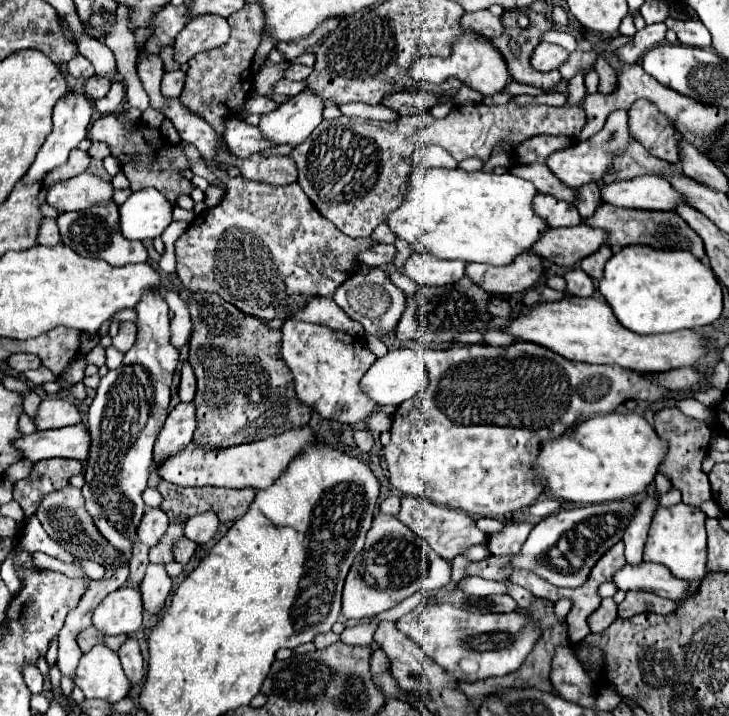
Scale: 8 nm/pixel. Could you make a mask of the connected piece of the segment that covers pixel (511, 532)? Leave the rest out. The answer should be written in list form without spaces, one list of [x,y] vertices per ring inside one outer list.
[[[529,522],[507,524],[501,532],[495,532],[489,536],[487,548],[493,556],[515,556],[515,554],[519,554],[521,546],[527,540],[531,530],[533,530],[533,524],[529,524]]]

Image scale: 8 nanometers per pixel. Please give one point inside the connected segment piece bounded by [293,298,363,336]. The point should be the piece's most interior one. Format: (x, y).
(324, 311)

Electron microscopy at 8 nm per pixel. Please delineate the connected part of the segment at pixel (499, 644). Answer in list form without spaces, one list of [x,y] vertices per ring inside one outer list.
[[[429,602],[399,618],[397,628],[459,682],[477,682],[517,670],[539,638],[539,626],[519,612],[471,614],[449,602]]]

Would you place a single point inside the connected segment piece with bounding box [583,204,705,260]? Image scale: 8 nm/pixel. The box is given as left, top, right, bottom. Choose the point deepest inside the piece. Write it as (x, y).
(667, 230)

